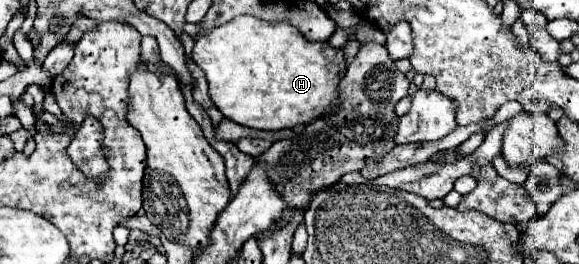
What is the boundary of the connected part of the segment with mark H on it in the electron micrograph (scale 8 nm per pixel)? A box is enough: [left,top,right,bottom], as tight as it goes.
[191,16,345,130]

